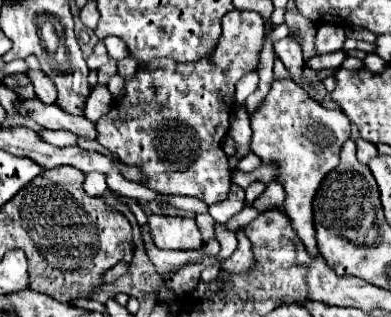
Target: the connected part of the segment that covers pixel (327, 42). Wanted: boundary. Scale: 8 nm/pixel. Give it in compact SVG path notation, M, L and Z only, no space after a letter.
M322 24L316 30L314 36L314 48L316 54L326 54L326 52L334 52L338 48L342 48L346 36L344 36L344 28L338 24Z

